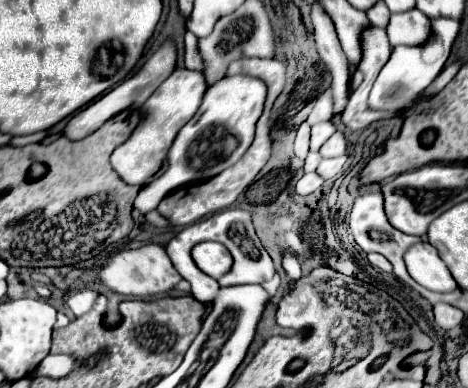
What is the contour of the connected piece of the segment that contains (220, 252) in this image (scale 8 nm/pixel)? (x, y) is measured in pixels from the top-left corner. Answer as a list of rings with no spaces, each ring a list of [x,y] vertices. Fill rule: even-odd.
[[[201,242],[193,248],[195,264],[211,278],[221,278],[233,264],[231,254],[219,242]]]

